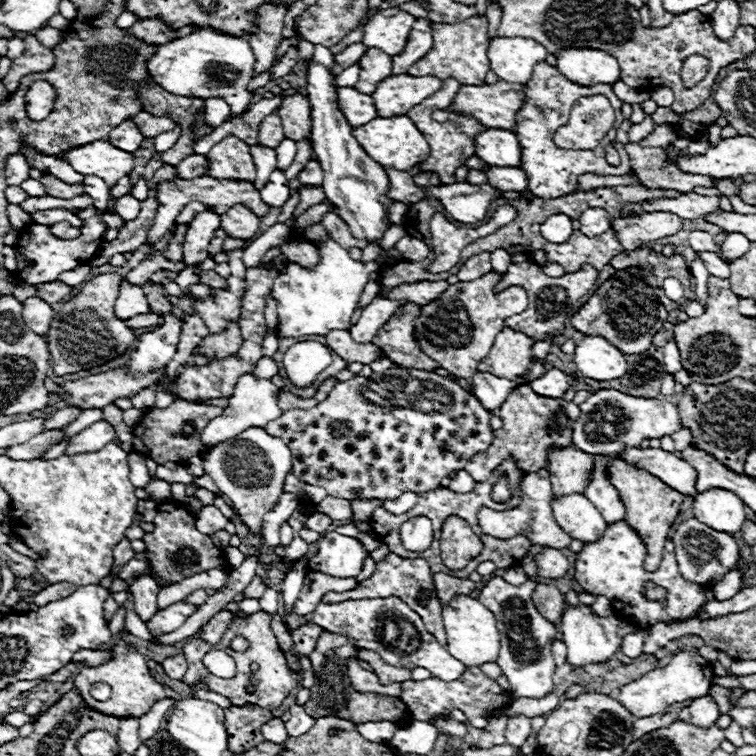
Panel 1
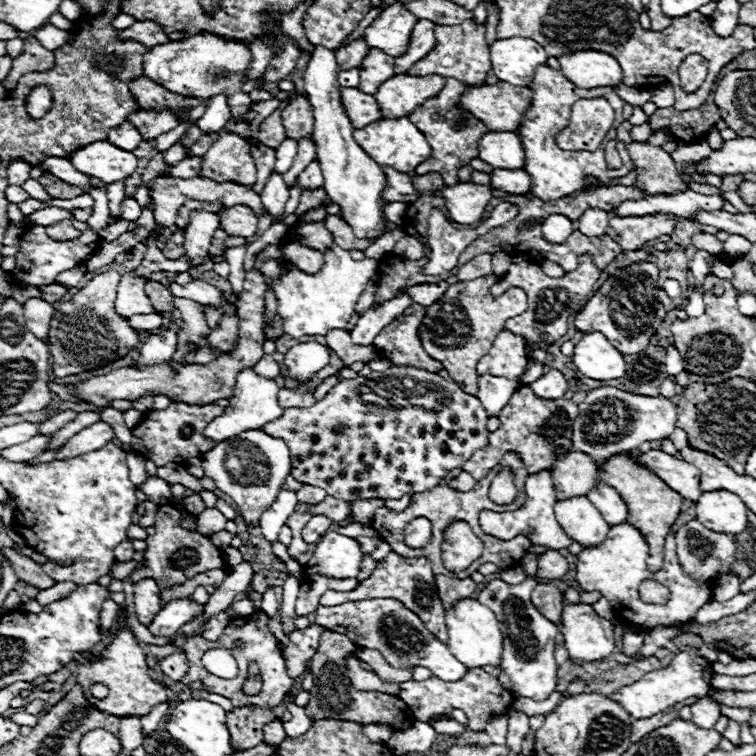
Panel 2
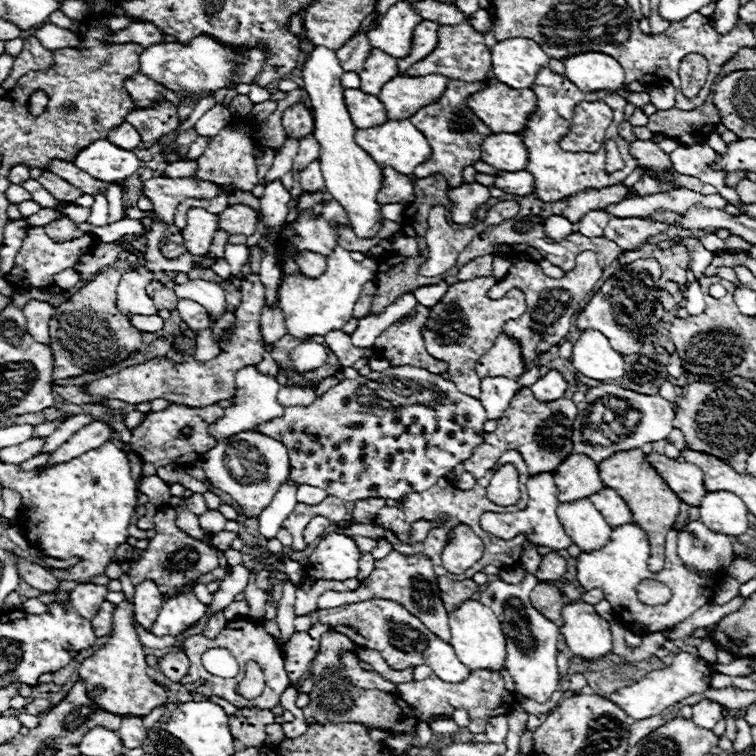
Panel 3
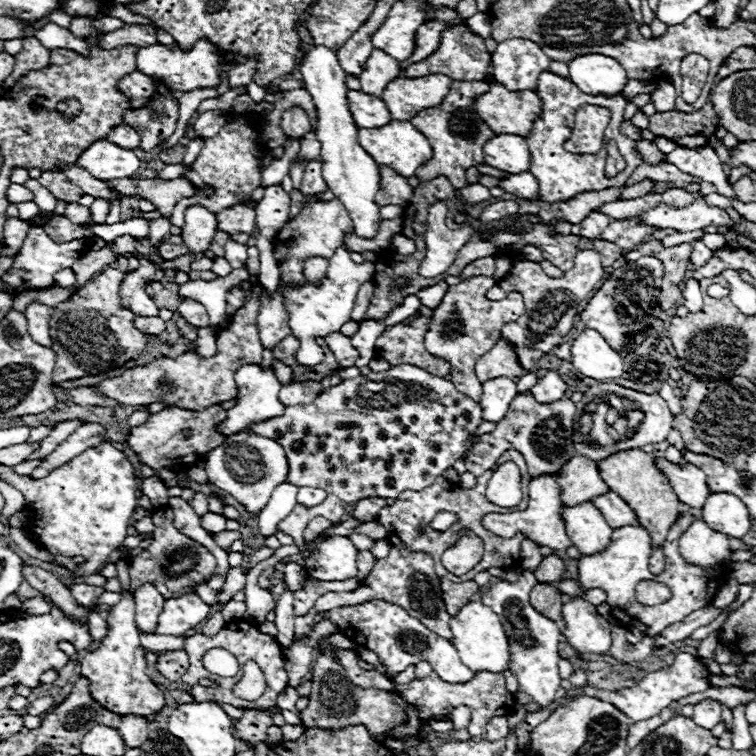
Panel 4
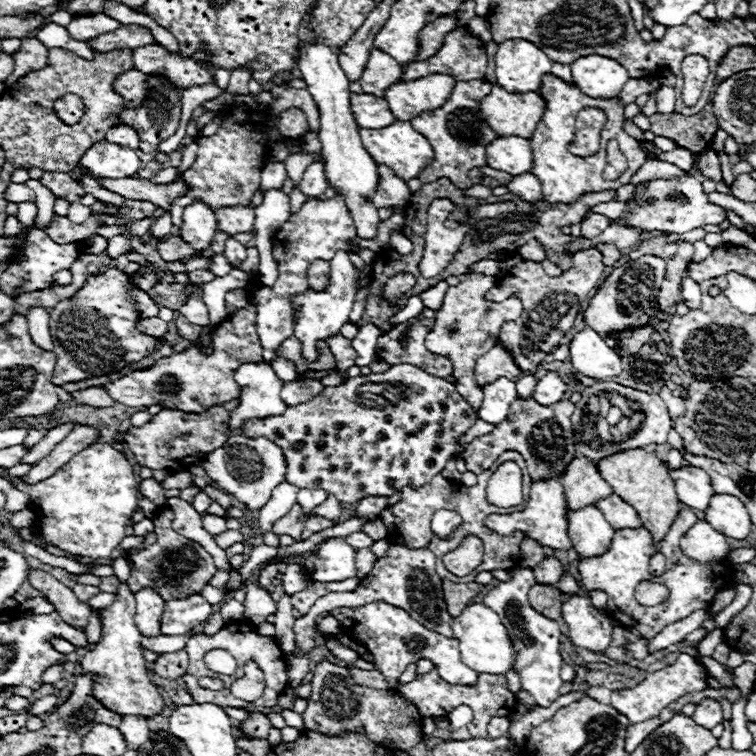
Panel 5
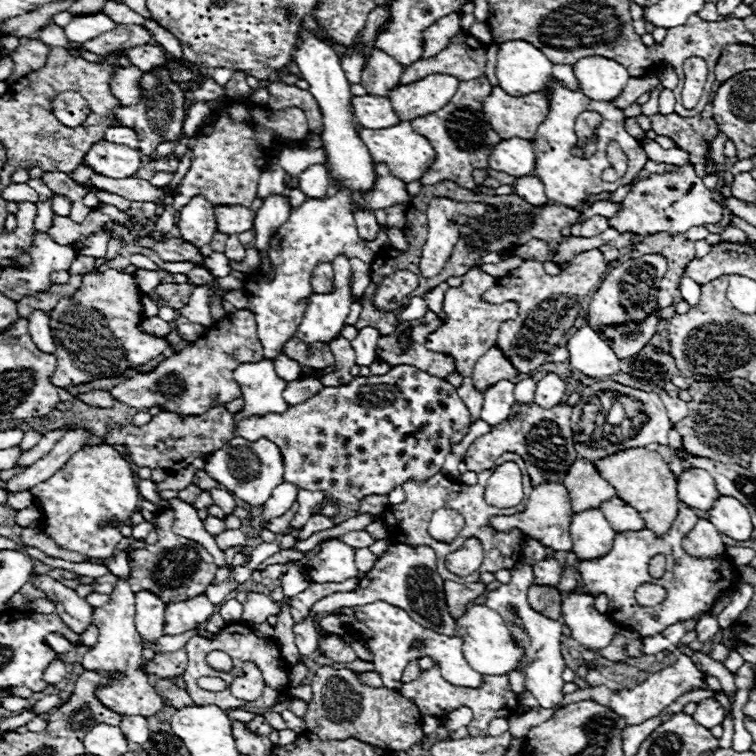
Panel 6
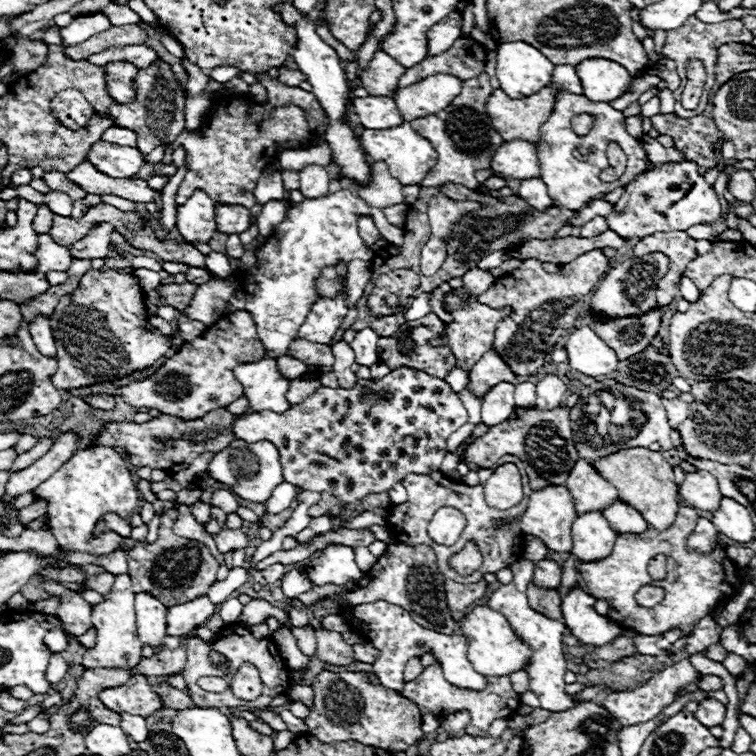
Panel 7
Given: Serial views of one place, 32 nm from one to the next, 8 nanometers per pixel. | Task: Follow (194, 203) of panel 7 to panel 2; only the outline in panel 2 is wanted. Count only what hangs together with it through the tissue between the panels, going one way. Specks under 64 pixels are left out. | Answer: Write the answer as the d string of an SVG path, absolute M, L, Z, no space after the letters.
M196 210L190 216L190 222L184 230L184 254L190 260L204 260L208 258L208 246L214 238L216 228L220 228L220 216L214 212Z

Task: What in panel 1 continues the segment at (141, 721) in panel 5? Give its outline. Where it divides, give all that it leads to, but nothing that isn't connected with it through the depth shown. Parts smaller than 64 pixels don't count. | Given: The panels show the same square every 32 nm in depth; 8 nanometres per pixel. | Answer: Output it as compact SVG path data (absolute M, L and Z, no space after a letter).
M138 718L120 720L116 742L118 742L118 748L126 754L134 754L138 750L138 746L142 744L142 740L138 738Z

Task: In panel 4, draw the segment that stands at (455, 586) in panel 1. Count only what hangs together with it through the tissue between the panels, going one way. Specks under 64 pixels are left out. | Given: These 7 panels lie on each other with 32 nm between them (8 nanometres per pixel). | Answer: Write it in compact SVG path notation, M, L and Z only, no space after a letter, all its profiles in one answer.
M440 578L440 588L442 588L442 600L450 614L456 614L480 590L480 586L474 580L450 582L448 578Z

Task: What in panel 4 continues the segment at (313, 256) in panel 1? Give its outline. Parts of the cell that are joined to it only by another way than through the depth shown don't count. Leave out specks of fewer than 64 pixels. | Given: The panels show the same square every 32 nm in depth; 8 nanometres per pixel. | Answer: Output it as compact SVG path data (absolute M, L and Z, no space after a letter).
M316 256L316 258L308 258L308 260L304 262L304 276L306 276L308 280L316 282L316 280L324 278L326 268L328 268L326 258L320 258L320 256Z

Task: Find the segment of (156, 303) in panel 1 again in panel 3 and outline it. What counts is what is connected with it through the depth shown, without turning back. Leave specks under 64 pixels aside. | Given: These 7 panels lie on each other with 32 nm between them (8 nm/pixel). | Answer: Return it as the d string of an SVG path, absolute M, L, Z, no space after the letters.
M150 282L150 284L146 286L146 294L152 298L156 310L164 310L164 308L166 308L168 312L176 310L176 300L178 300L178 296L174 294L174 290L172 290L170 284Z

